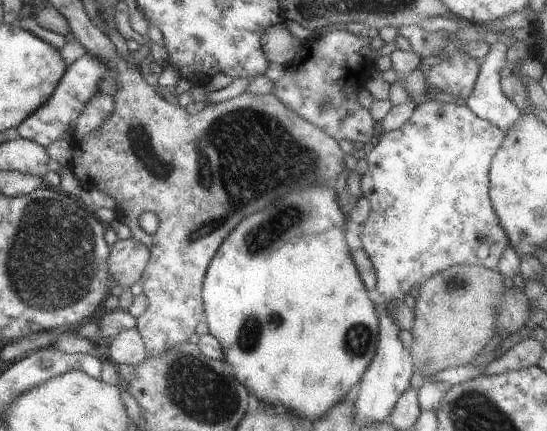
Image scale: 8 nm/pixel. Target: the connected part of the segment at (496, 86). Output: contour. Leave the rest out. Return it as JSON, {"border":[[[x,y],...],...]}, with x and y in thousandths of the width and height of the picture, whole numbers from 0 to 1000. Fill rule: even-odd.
{"border":[[[918,93],[899,102],[896,121],[879,144],[854,244],[868,269],[896,283],[923,309],[936,302],[954,269],[951,251],[921,223],[914,200],[914,167],[932,151],[925,139],[931,109]]]}

